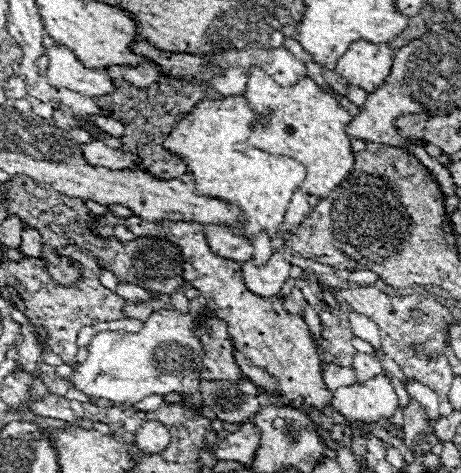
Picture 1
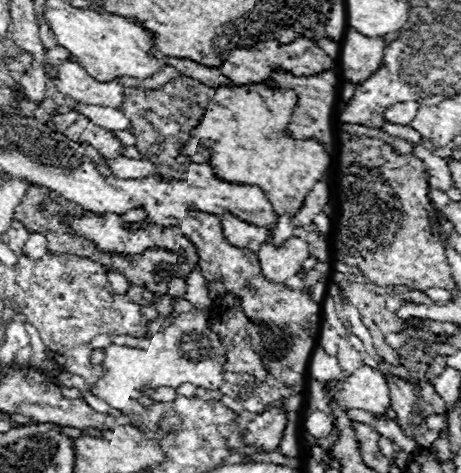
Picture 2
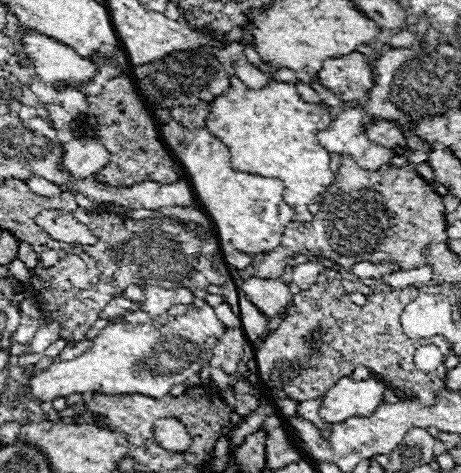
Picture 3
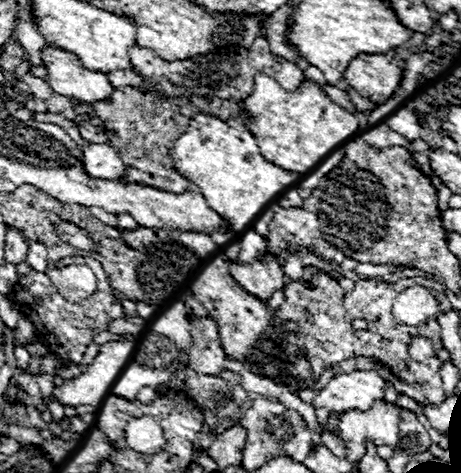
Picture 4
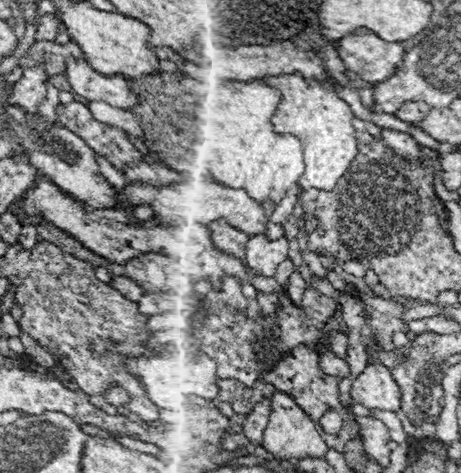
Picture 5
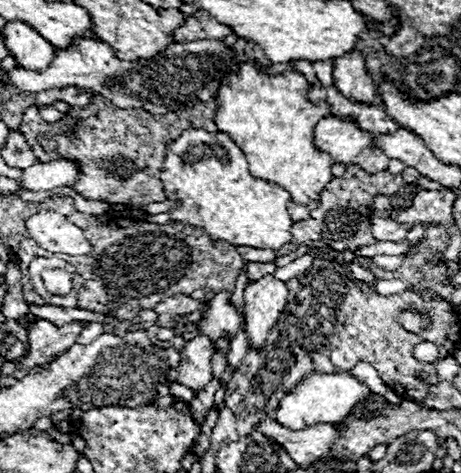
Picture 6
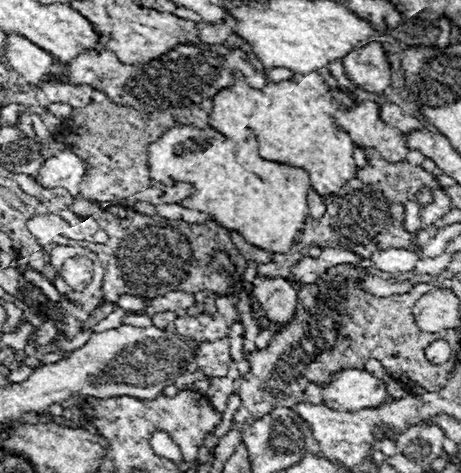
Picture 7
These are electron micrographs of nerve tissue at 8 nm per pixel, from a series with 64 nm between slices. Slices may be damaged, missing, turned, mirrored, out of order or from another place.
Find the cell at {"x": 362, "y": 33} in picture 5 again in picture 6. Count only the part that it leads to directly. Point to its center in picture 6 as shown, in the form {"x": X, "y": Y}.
{"x": 350, "y": 73}

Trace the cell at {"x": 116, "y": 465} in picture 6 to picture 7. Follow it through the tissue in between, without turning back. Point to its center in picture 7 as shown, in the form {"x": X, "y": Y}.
{"x": 127, "y": 422}

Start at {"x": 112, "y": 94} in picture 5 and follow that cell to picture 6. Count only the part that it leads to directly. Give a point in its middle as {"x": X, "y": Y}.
{"x": 32, "y": 50}

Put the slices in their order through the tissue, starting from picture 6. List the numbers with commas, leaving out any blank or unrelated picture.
6, 7, 3, 4, 1, 2, 5

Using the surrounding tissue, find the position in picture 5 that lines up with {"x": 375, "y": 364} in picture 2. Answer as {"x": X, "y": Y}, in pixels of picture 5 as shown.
{"x": 383, "y": 365}

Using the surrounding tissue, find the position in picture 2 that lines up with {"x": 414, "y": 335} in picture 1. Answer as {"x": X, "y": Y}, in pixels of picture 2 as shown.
{"x": 399, "y": 326}

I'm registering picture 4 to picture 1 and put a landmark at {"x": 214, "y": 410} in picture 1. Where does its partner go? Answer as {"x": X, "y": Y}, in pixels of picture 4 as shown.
{"x": 208, "y": 404}

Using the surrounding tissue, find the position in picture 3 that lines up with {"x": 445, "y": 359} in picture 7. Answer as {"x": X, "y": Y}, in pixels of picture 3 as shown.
{"x": 435, "y": 367}

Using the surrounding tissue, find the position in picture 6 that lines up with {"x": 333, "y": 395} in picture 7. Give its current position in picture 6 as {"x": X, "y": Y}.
{"x": 315, "y": 409}

